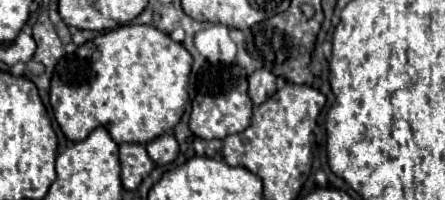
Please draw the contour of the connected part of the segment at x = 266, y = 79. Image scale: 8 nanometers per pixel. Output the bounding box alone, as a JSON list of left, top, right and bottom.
[248,68,276,104]

